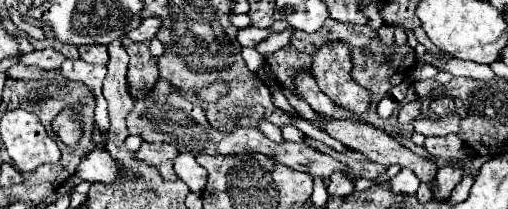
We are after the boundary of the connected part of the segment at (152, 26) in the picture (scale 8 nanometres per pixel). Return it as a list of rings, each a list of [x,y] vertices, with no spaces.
[[[146,18],[146,20],[140,24],[140,28],[132,30],[132,34],[128,34],[128,38],[136,40],[136,42],[152,40],[152,38],[156,38],[160,26],[162,26],[162,20],[160,20],[160,18]]]

